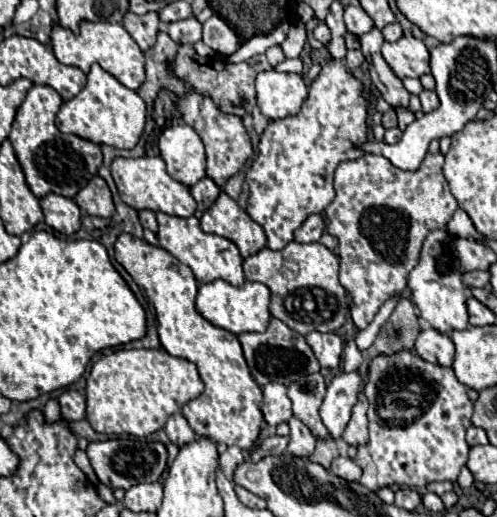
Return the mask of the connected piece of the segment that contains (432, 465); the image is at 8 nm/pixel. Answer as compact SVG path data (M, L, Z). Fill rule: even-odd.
M397 351L393 355L377 355L371 361L371 365L369 365L369 377L367 377L367 383L365 383L363 393L369 399L369 411L367 411L367 417L369 417L369 441L365 445L359 445L357 447L357 459L355 461L363 469L363 475L359 479L361 485L365 485L371 491L377 491L381 487L389 487L389 485L397 485L397 483L399 485L407 485L407 487L425 487L427 483L433 483L433 481L457 481L459 471L467 463L467 455L469 455L469 445L465 441L465 431L471 427L473 403L467 397L465 385L461 385L457 381L457 377L453 375L453 369L451 367L441 367L437 363L429 363L429 361L421 359L415 351Z

